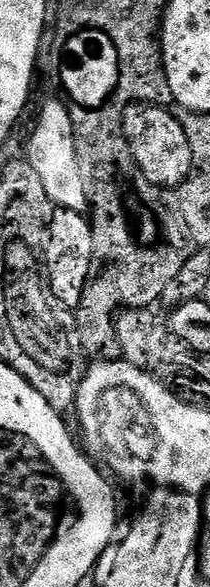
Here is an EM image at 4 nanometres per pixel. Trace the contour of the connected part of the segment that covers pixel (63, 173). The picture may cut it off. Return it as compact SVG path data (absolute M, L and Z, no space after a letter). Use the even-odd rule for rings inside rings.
M54 101L45 103L39 114L39 123L31 134L29 161L37 168L37 176L41 176L41 184L45 184L45 192L52 204L64 210L83 212L89 206L89 191L85 188L85 180L80 179L71 110L66 102Z

